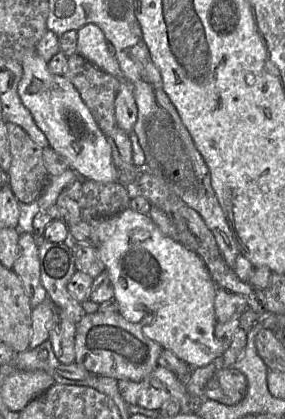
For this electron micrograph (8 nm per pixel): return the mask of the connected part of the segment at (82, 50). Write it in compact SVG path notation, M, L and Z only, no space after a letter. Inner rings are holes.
M89 23L77 30L77 53L98 69L112 76L121 77L120 66L114 52L97 25Z

